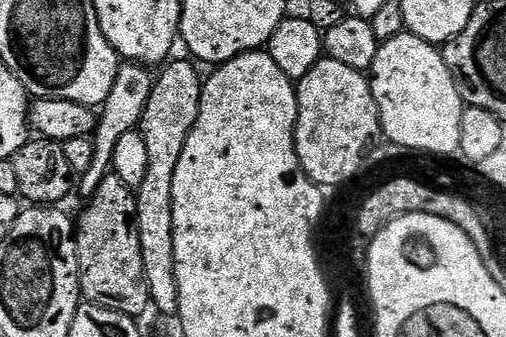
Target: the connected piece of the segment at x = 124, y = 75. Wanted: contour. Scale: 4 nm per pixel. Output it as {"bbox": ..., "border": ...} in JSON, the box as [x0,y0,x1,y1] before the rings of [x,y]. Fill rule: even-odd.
{"bbox":[76,62,154,199],"border":[[[127,62],[121,64],[118,77],[115,78],[114,86],[110,89],[110,96],[101,104],[98,116],[96,130],[93,131],[92,140],[95,145],[94,160],[91,161],[91,167],[82,176],[79,176],[76,189],[81,193],[84,199],[91,198],[97,192],[98,185],[111,170],[114,148],[119,138],[124,133],[135,130],[139,124],[142,113],[145,111],[146,101],[149,100],[152,92],[154,77],[145,66]]]}

